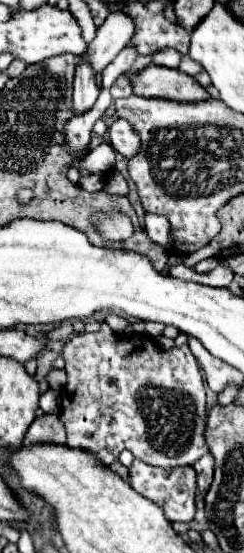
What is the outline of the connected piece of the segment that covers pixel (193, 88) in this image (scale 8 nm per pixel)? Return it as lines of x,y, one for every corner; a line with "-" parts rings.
148,66
132,78
134,94
142,98
164,98
174,102
204,102
210,94
188,74
164,66

